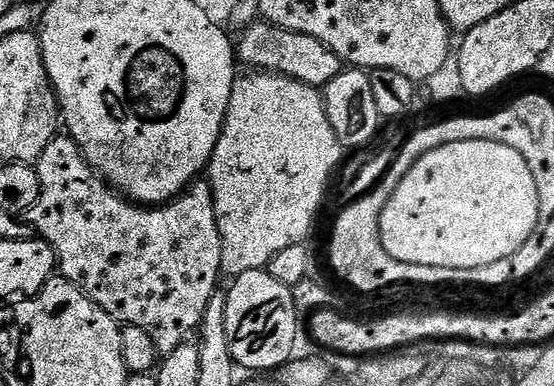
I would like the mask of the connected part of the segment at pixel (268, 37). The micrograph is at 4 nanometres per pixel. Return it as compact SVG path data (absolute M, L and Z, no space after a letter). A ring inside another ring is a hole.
M255 21L241 32L242 40L237 40L236 55L247 63L247 68L257 69L262 73L286 75L310 87L325 88L332 77L344 70L342 59L328 45L316 41L316 37L308 37L304 33L289 31L265 21Z

